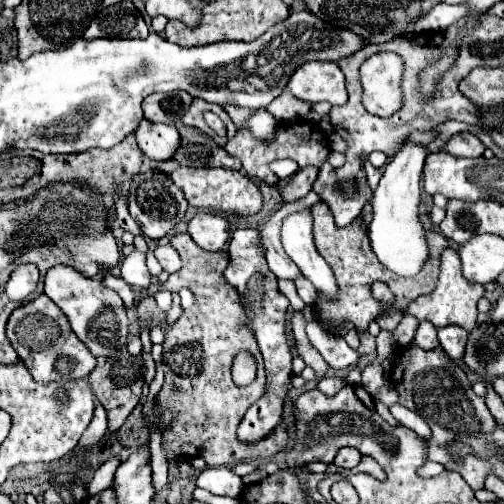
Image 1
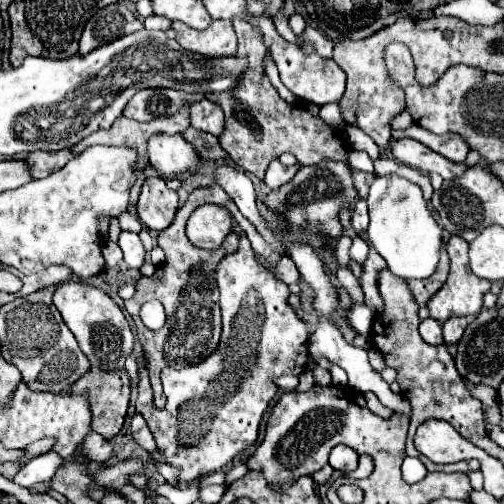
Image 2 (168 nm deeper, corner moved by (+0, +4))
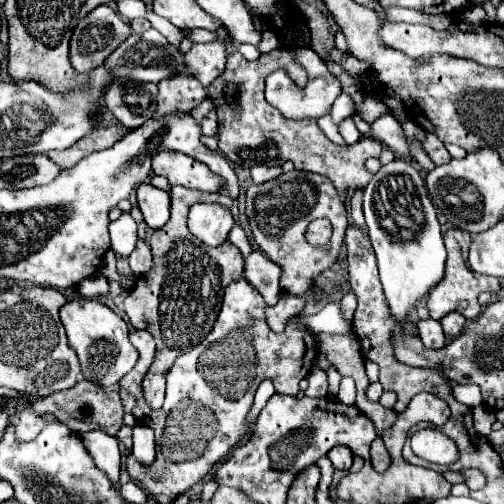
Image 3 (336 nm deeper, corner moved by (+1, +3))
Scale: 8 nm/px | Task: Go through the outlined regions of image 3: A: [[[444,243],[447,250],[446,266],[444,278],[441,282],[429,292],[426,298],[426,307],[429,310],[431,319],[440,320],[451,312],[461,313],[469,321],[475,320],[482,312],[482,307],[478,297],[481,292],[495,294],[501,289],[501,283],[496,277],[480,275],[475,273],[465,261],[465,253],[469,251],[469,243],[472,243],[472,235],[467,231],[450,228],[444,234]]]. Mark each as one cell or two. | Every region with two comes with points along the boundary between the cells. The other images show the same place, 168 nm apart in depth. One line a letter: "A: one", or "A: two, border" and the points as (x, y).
A: one

